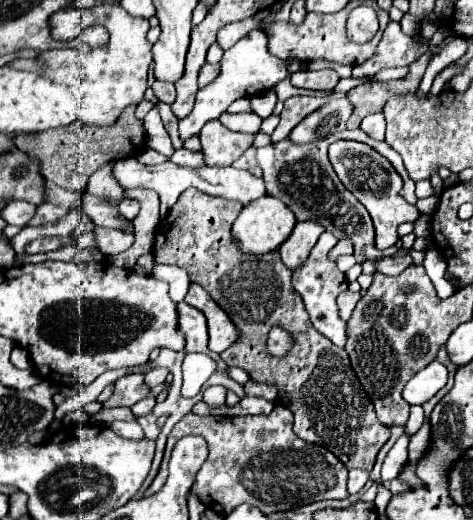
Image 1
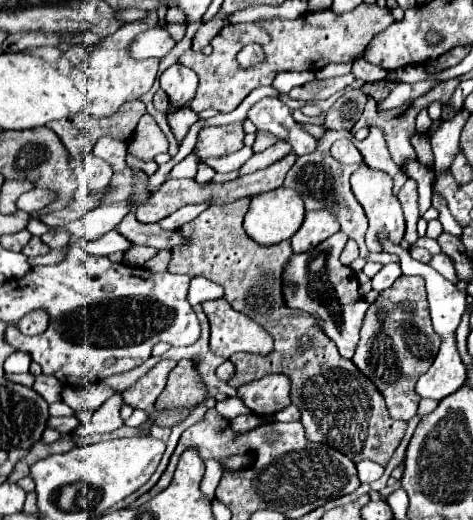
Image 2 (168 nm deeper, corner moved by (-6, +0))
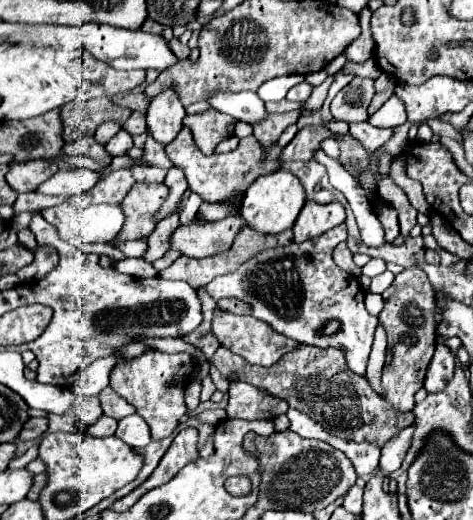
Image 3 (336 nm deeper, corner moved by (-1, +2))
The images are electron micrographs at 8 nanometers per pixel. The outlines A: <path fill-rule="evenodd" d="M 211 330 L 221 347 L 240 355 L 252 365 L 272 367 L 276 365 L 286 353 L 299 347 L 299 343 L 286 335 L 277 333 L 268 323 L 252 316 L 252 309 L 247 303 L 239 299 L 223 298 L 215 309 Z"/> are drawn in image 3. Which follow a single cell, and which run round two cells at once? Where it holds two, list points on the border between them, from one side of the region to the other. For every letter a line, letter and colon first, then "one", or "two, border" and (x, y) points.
A: two, border (218, 308), (234, 314), (251, 315)

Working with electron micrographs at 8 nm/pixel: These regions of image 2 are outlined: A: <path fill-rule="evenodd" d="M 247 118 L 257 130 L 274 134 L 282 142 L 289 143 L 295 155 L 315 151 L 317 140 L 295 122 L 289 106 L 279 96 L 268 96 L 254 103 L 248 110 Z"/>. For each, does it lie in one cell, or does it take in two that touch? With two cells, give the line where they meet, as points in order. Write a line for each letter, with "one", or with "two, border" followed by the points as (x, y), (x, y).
A: one

